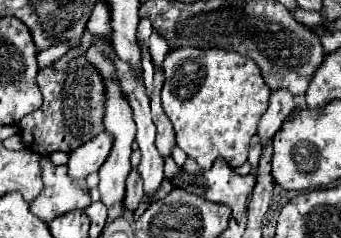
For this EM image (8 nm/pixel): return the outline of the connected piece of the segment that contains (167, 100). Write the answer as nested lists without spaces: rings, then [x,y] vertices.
[[[187,46],[183,50],[169,50],[163,62],[163,70],[165,84],[161,90],[161,100],[165,114],[175,126],[177,146],[203,170],[209,170],[217,158],[225,158],[231,168],[241,166],[247,160],[249,142],[257,130],[259,118],[267,110],[271,94],[269,86],[263,82],[259,66],[255,66],[251,58],[243,58],[231,50],[195,50]]]

